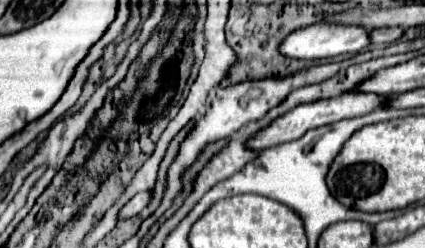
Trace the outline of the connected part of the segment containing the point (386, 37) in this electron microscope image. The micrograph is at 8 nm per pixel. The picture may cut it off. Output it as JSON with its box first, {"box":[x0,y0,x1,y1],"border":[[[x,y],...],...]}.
{"box":[372,28,404,46],"border":[[[378,28],[372,32],[372,44],[374,46],[380,46],[380,44],[390,44],[390,42],[398,42],[402,36],[404,36],[404,30],[402,28]]]}

